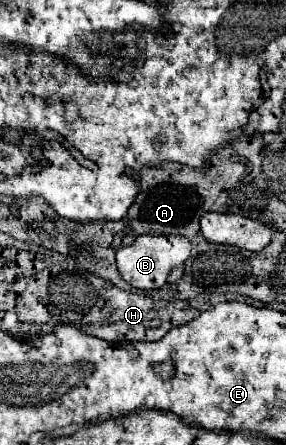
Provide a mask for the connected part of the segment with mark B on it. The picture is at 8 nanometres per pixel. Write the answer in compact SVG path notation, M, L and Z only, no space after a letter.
M144 234L138 236L134 244L120 248L116 252L116 262L118 262L118 270L120 276L134 288L138 290L158 290L166 284L168 272L178 266L184 264L190 256L192 244L186 236L152 236L152 234Z

